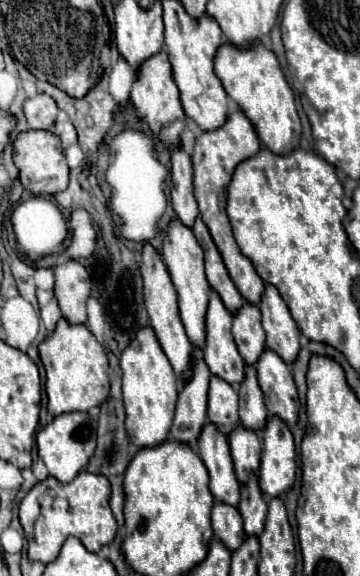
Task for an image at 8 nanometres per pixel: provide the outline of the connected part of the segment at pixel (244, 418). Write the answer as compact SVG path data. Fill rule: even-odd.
M246 366L246 378L240 384L240 422L248 430L262 432L262 426L266 426L268 414L264 406L264 396L256 380L256 368Z

